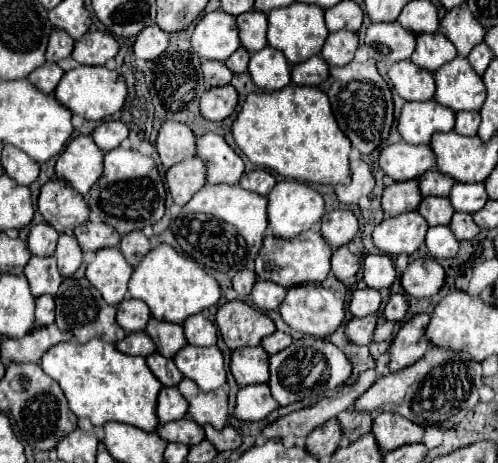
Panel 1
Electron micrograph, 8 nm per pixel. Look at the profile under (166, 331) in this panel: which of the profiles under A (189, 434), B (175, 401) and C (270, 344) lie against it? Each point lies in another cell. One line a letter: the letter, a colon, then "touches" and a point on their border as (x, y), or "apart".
A: apart
B: apart
C: apart

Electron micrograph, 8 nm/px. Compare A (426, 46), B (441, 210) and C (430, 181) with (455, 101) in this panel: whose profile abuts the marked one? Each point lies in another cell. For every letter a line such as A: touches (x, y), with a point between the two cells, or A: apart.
A: touches (445, 63)
B: apart
C: apart

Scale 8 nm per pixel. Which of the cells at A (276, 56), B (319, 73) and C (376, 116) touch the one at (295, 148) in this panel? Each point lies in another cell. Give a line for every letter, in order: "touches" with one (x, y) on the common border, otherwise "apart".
A: touches (276, 89)
B: touches (304, 85)
C: touches (335, 116)

